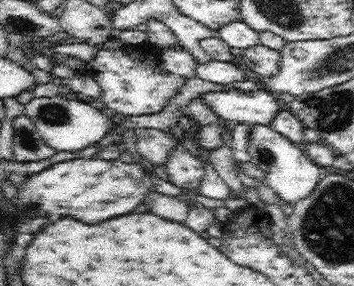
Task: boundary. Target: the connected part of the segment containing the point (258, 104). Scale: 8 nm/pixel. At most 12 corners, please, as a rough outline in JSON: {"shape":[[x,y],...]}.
{"shape":[[266,89],[207,91],[222,122],[271,125],[285,108]]}

